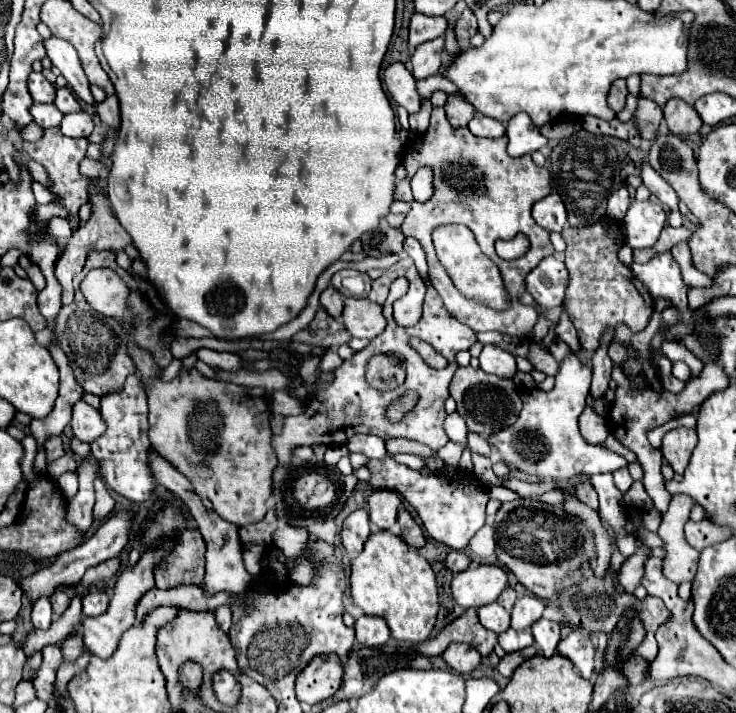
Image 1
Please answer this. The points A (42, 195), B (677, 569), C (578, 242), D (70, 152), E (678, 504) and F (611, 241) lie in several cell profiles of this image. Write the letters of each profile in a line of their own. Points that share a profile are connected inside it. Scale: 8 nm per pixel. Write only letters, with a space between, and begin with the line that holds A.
A
B E
C F
D

